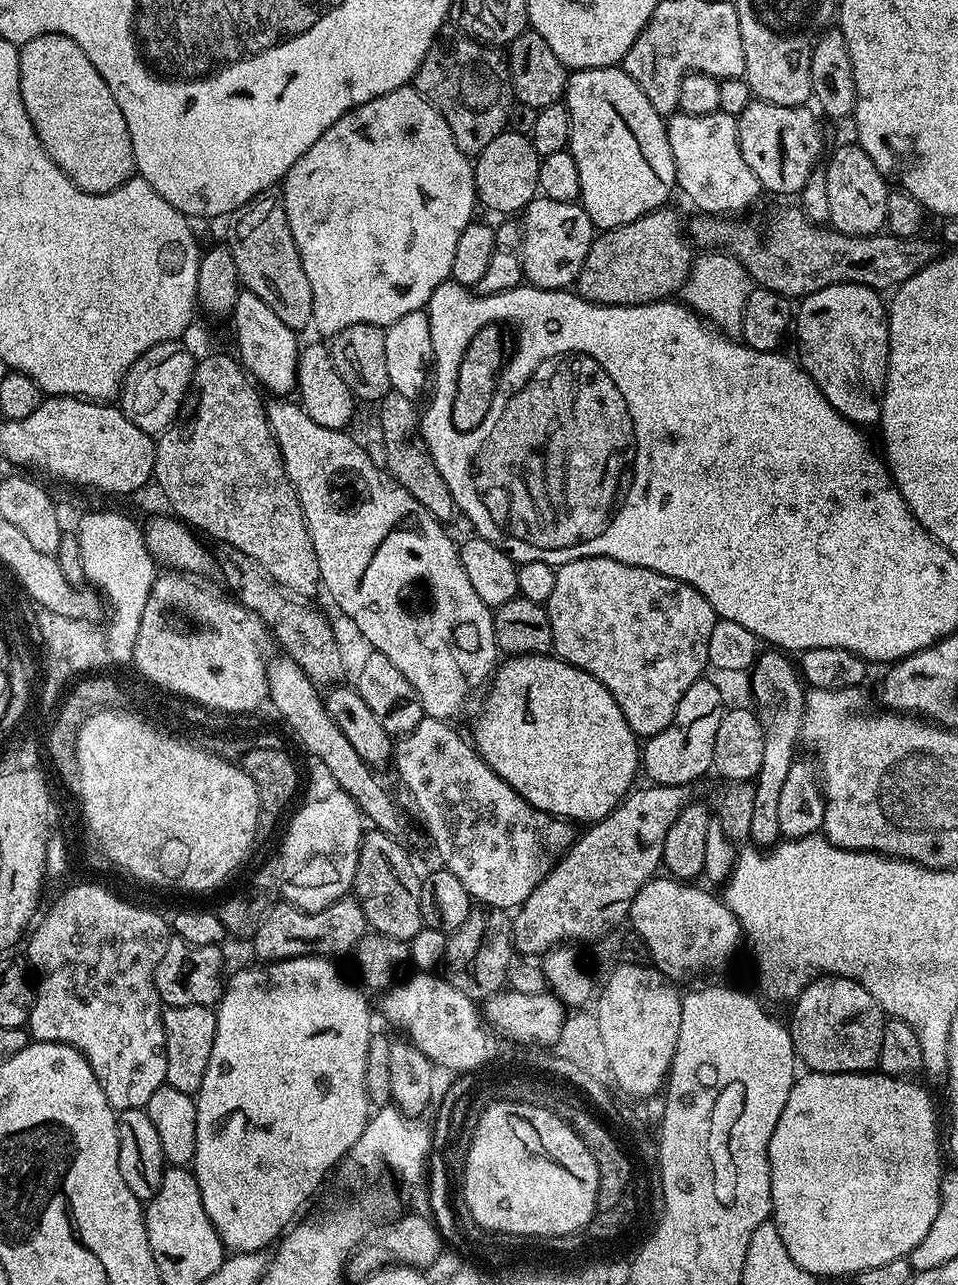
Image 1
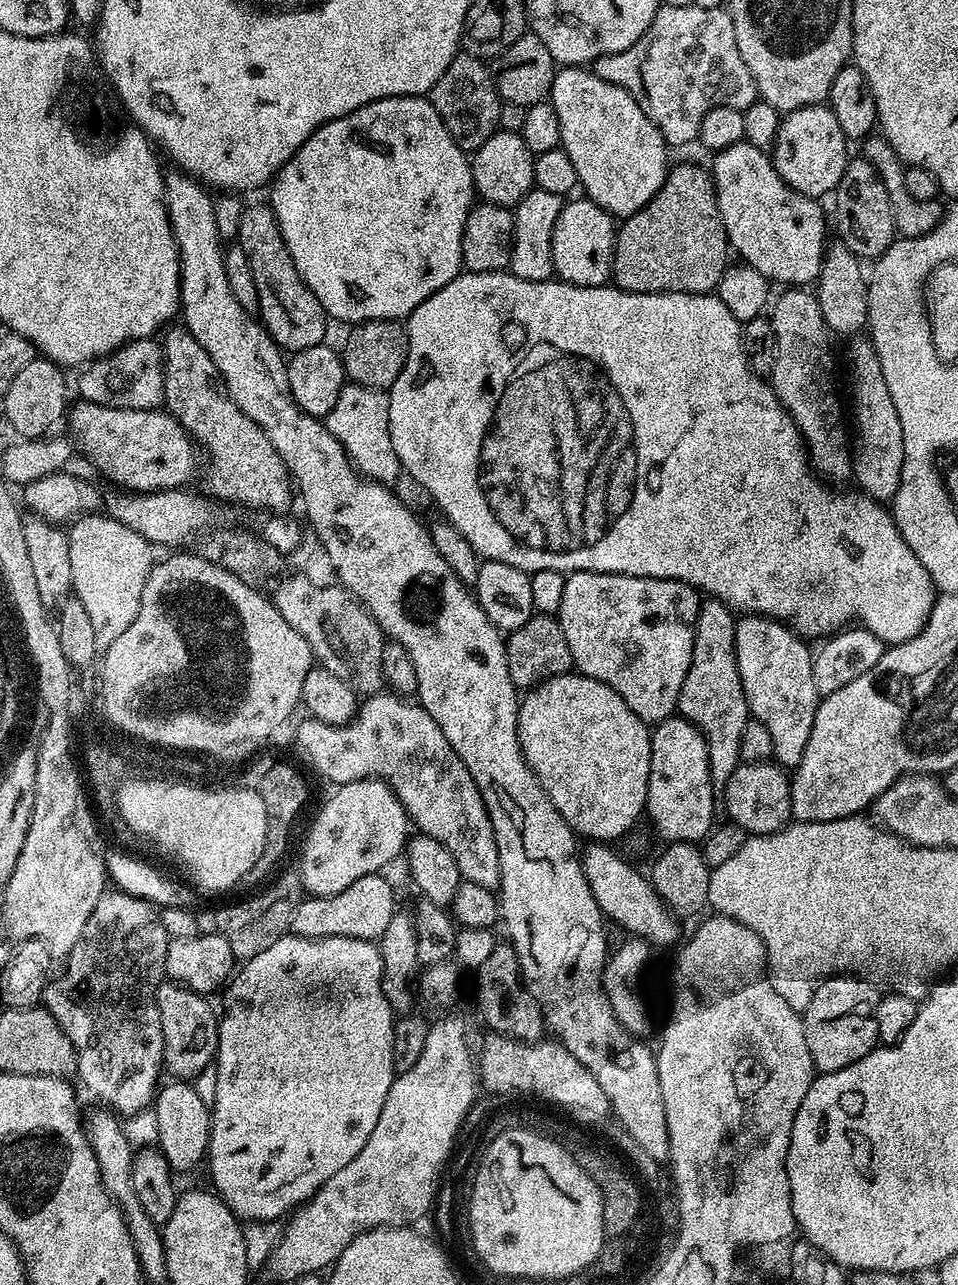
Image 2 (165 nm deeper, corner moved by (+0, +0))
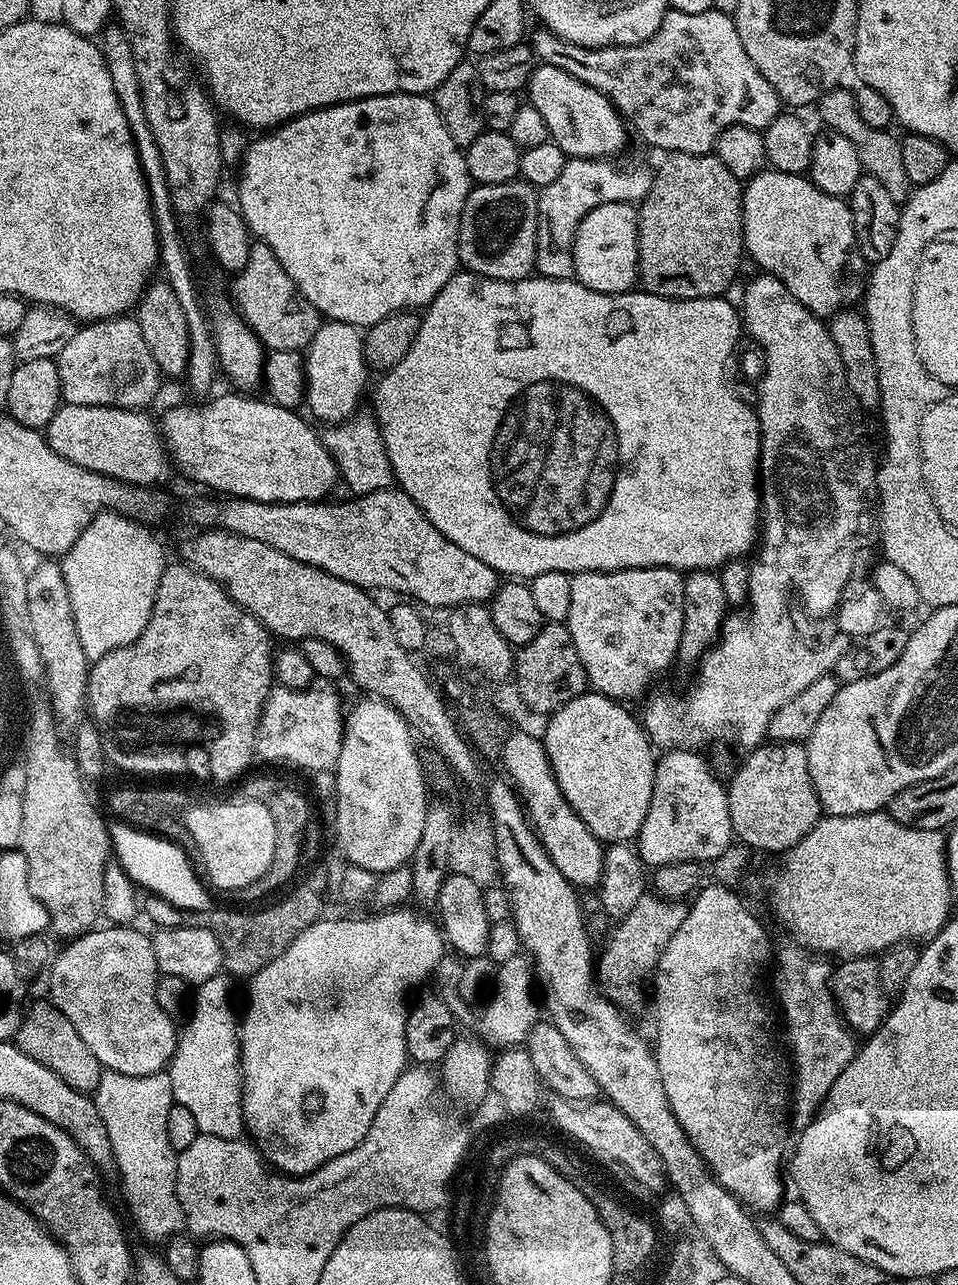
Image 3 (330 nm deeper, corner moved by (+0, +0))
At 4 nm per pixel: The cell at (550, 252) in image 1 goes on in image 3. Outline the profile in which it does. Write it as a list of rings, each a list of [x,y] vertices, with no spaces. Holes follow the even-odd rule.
[[[606,202],[602,206],[594,206],[578,222],[578,230],[574,234],[574,279],[582,286],[590,290],[598,290],[602,294],[618,294],[619,292],[630,292],[637,287],[638,273],[638,218],[637,209],[631,203]]]

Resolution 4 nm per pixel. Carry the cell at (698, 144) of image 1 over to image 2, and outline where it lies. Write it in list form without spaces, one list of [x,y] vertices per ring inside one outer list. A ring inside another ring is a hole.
[[[742,139],[734,146],[724,148],[711,157],[710,171],[712,185],[716,187],[716,201],[722,222],[726,226],[731,251],[736,252],[741,261],[750,265],[769,282],[776,280],[780,286],[808,286],[815,281],[824,261],[824,249],[830,224],[824,221],[824,212],[811,196],[803,196],[794,190],[778,174],[772,165],[772,157],[765,149],[754,146]]]

